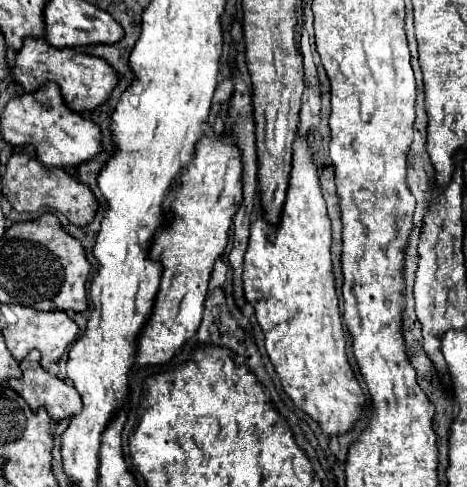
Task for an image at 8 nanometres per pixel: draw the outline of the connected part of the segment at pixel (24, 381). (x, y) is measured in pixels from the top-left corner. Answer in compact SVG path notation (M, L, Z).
M21 362L23 378L9 380L9 386L27 402L31 410L45 408L57 422L75 416L81 410L79 392L65 380L45 372L37 362Z

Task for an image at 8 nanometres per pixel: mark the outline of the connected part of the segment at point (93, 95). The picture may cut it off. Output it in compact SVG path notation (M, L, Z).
M43 38L25 40L21 52L15 54L15 66L11 68L11 76L15 82L23 86L25 92L35 92L49 80L57 82L61 86L65 102L77 112L95 110L111 96L111 92L119 84L119 74L113 70L113 66L109 66L107 60L85 52L77 52L73 48L55 48L47 44Z

